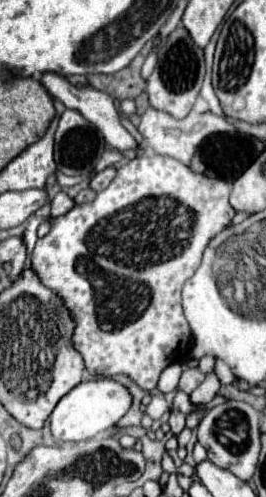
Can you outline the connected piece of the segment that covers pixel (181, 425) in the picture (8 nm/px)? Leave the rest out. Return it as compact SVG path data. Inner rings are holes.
M171 409L171 417L169 417L169 425L171 425L171 433L179 435L185 429L185 415L177 409Z

